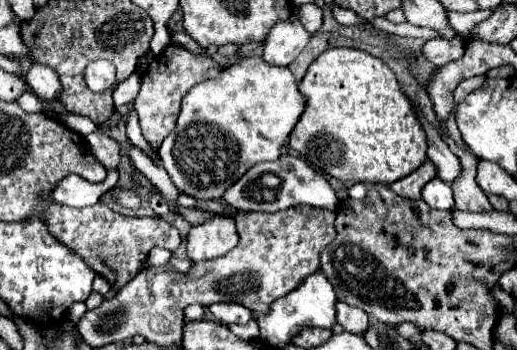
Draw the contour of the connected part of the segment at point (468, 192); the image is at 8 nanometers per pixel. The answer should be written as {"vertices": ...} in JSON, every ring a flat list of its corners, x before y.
{"vertices":[[444,131,444,141,448,143,448,147,452,147,456,151,456,155,460,155,460,163,464,167,464,173,452,185,454,199,456,199,454,207,460,209,460,211,472,211,472,213,492,211,492,205,490,205,488,197,484,195,484,191,476,183,476,165,478,165,478,159,474,155,470,155,468,151,458,149,452,143,452,139,446,135,446,131]]}

